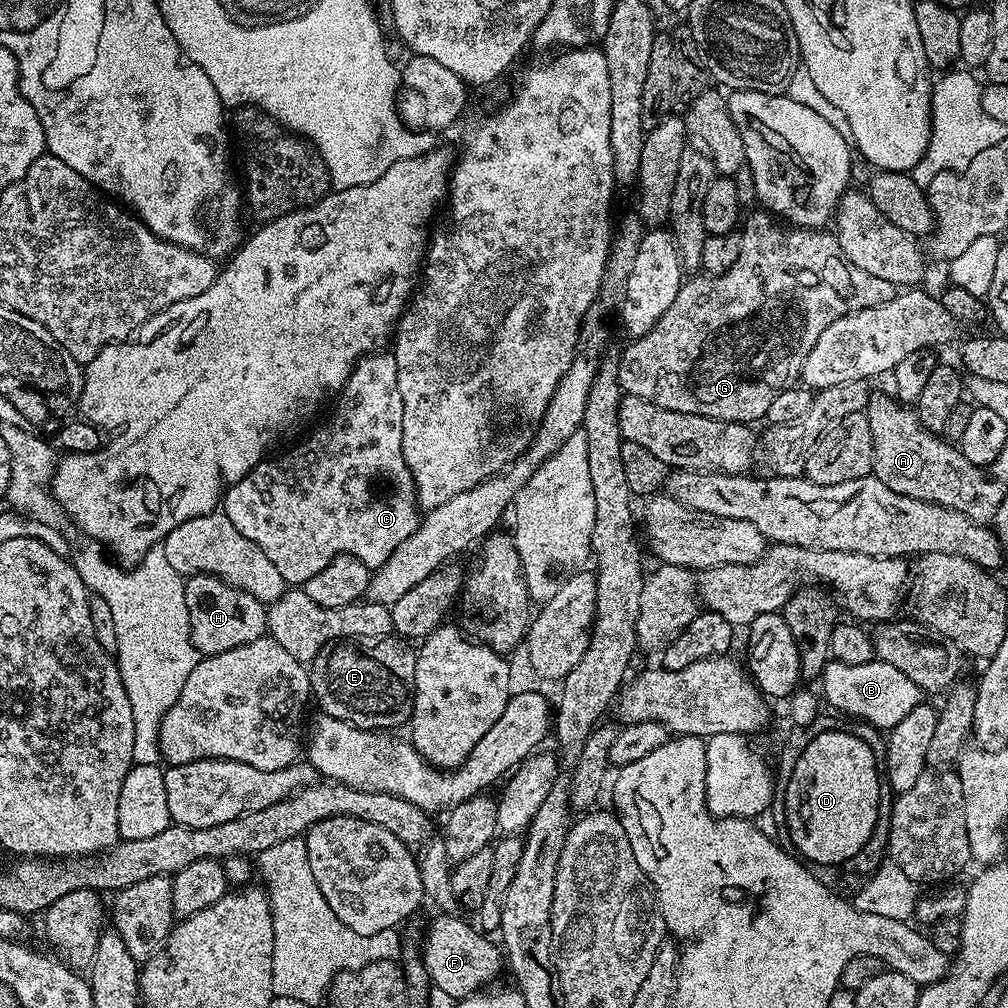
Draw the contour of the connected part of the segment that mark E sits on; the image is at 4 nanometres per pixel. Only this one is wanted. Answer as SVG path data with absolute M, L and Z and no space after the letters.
M395 635L383 636L377 640L367 642L333 642L324 645L320 653L310 662L310 692L320 703L319 711L325 716L333 716L339 720L345 720L348 724L354 724L357 728L367 728L369 730L396 730L399 724L407 725L412 719L412 693L415 692L414 678L416 677L416 652L413 645L403 638L397 638Z

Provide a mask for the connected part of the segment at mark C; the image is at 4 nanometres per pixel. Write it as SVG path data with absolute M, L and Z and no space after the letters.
M377 350L370 356L363 356L354 366L348 381L344 383L344 389L335 397L335 404L336 409L329 414L328 421L309 440L302 441L297 448L290 449L285 456L280 456L277 460L261 460L258 466L254 466L254 470L250 470L250 474L229 484L222 497L224 516L234 522L238 534L250 538L250 542L254 542L258 550L262 550L262 554L266 554L266 558L274 562L278 574L282 574L285 585L288 586L303 586L307 580L314 578L314 574L318 574L318 570L322 570L322 566L326 566L326 562L330 562L342 552L349 552L370 570L381 568L390 558L392 551L402 542L406 542L406 538L410 538L414 530L418 530L422 519L421 509L416 503L416 483L402 454L402 394L398 394L398 366L395 355L388 350Z

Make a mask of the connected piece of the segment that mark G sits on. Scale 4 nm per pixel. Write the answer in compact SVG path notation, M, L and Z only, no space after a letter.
M759 211L753 216L745 215L743 217L738 262L734 262L734 266L730 266L730 270L715 274L689 275L678 290L678 298L674 298L674 303L667 308L666 314L662 314L662 318L658 318L658 322L654 322L652 329L646 334L627 341L629 344L625 346L624 353L619 353L618 356L620 386L627 395L645 399L646 402L652 402L666 410L678 410L682 414L698 414L746 425L751 425L752 420L763 421L770 410L770 393L782 392L801 379L801 361L810 354L810 350L814 350L814 342L818 342L818 338L822 338L822 330L826 330L826 326L830 326L830 322L834 322L839 316L846 315L847 312L882 306L895 298L898 291L897 285L887 282L883 278L874 278L874 274L869 274L866 270L861 270L858 266L850 263L842 254L840 243L836 241L836 237L831 231L824 230L817 234L809 228L781 226L767 211Z

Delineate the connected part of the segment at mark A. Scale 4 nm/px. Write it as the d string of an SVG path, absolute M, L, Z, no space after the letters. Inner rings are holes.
M873 391L868 398L866 415L870 422L870 434L874 438L872 471L883 484L890 486L890 490L906 494L910 498L931 500L934 504L945 504L947 508L971 509L972 495L980 484L981 469L973 468L970 461L963 458L955 458L956 460L948 464L948 452L944 449L945 441L937 433L929 432L915 411L899 403L895 395L888 393L887 396L884 392Z

